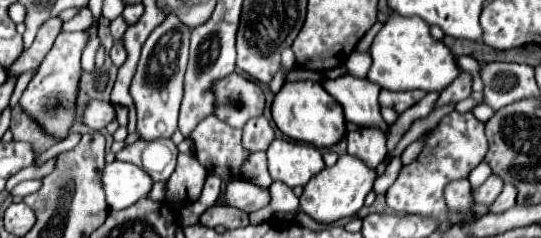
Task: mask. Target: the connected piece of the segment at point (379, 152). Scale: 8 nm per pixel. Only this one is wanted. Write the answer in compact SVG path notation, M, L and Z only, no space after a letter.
M358 128L348 132L348 154L376 168L386 158L386 134L378 128Z

